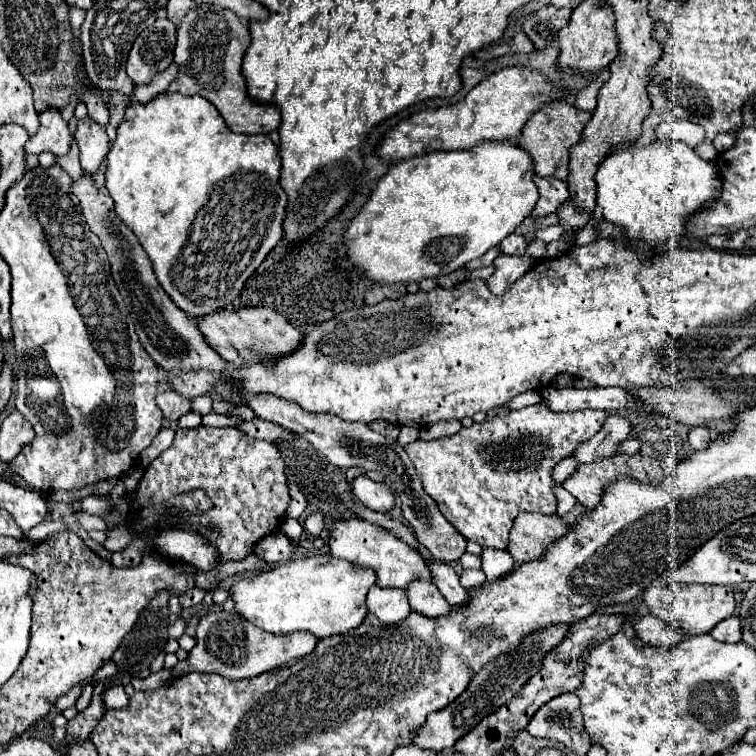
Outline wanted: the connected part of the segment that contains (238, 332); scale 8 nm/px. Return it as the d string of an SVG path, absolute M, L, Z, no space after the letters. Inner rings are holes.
M238 308L238 310L226 310L214 312L212 316L200 316L196 320L200 332L208 340L208 344L230 364L242 366L248 362L258 360L270 360L276 356L284 356L300 344L302 334L292 328L282 314L278 314L274 308Z

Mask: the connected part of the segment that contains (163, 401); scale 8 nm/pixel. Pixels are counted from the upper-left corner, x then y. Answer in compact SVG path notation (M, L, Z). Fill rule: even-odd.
M166 390L162 394L156 396L156 404L158 408L164 412L164 416L172 422L176 422L180 416L190 412L190 400L186 400L184 396L178 396L172 390Z

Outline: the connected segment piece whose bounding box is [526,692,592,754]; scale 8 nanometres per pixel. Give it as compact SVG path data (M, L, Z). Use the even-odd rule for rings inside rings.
M572 692L544 704L544 708L532 716L526 730L536 738L554 738L576 754L586 754L592 746L582 726L580 700Z

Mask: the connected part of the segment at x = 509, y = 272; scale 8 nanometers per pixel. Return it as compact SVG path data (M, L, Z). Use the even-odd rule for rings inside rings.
M498 256L494 260L496 272L486 280L488 290L496 296L504 294L520 276L524 276L532 268L530 256Z

